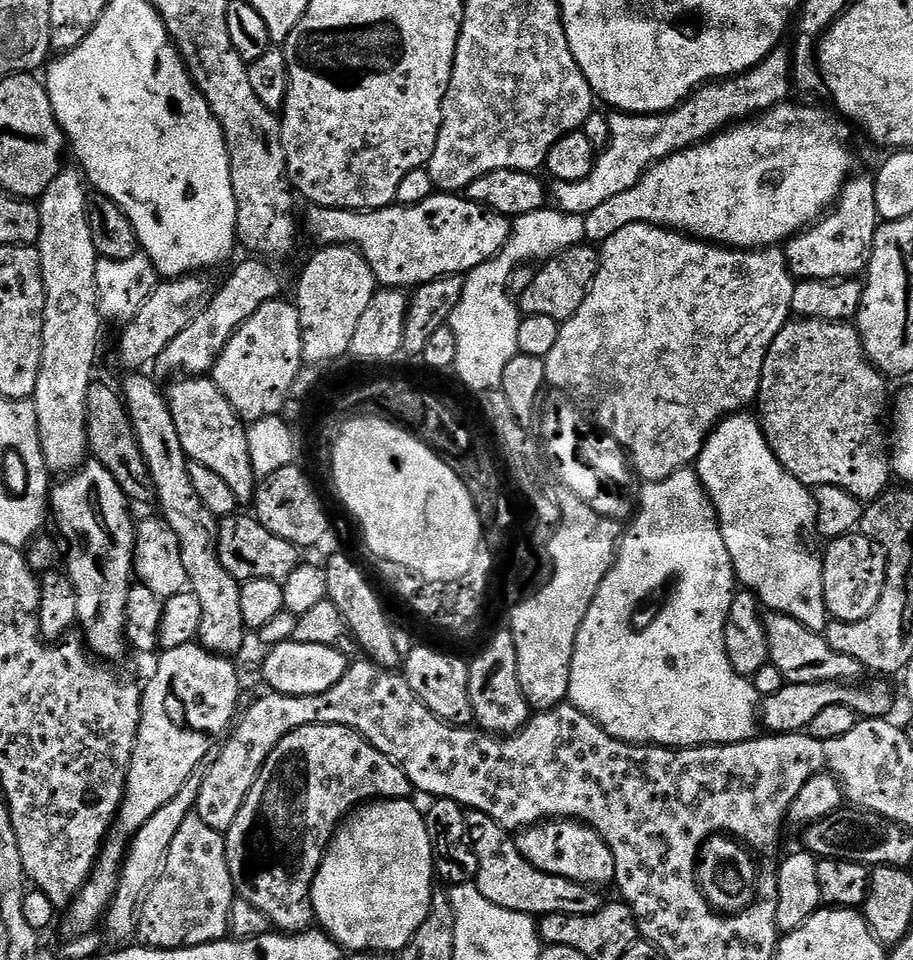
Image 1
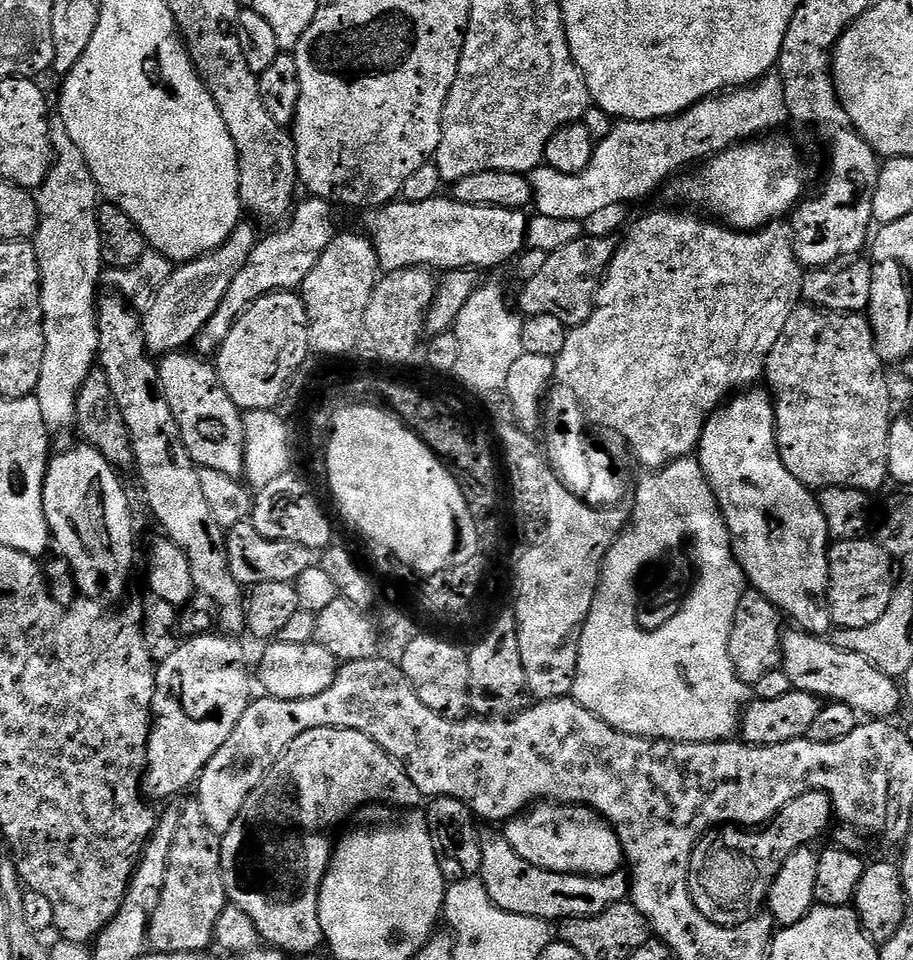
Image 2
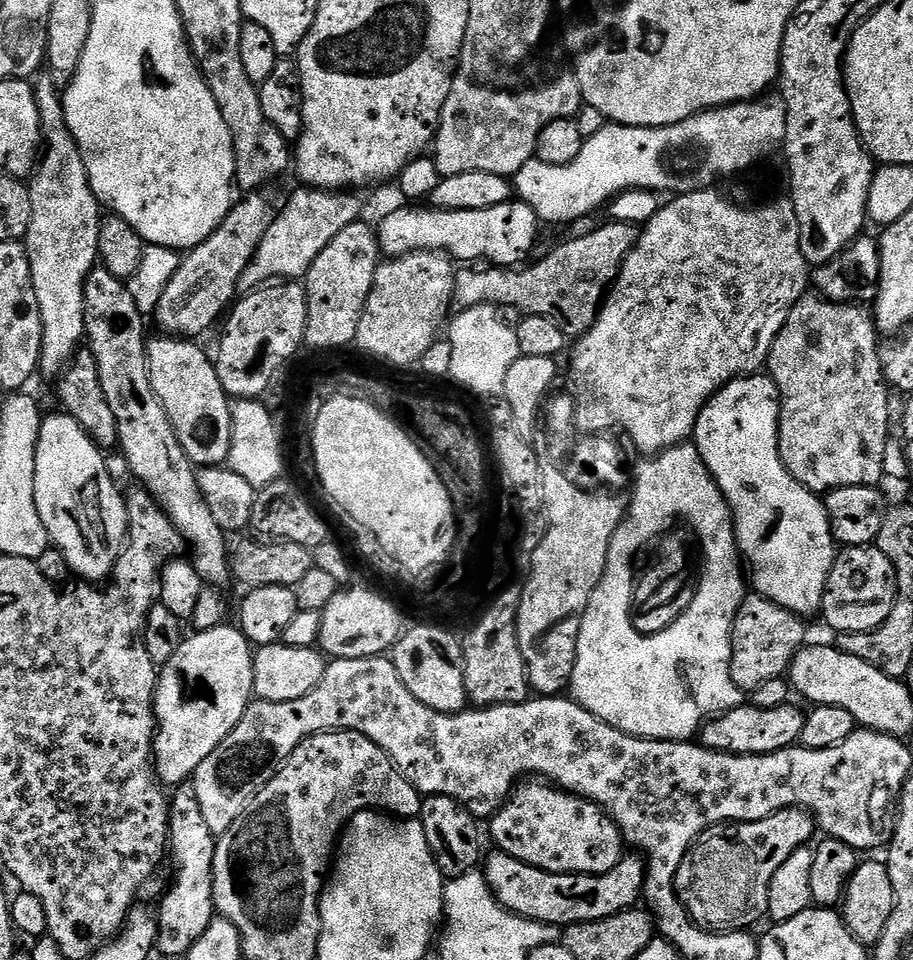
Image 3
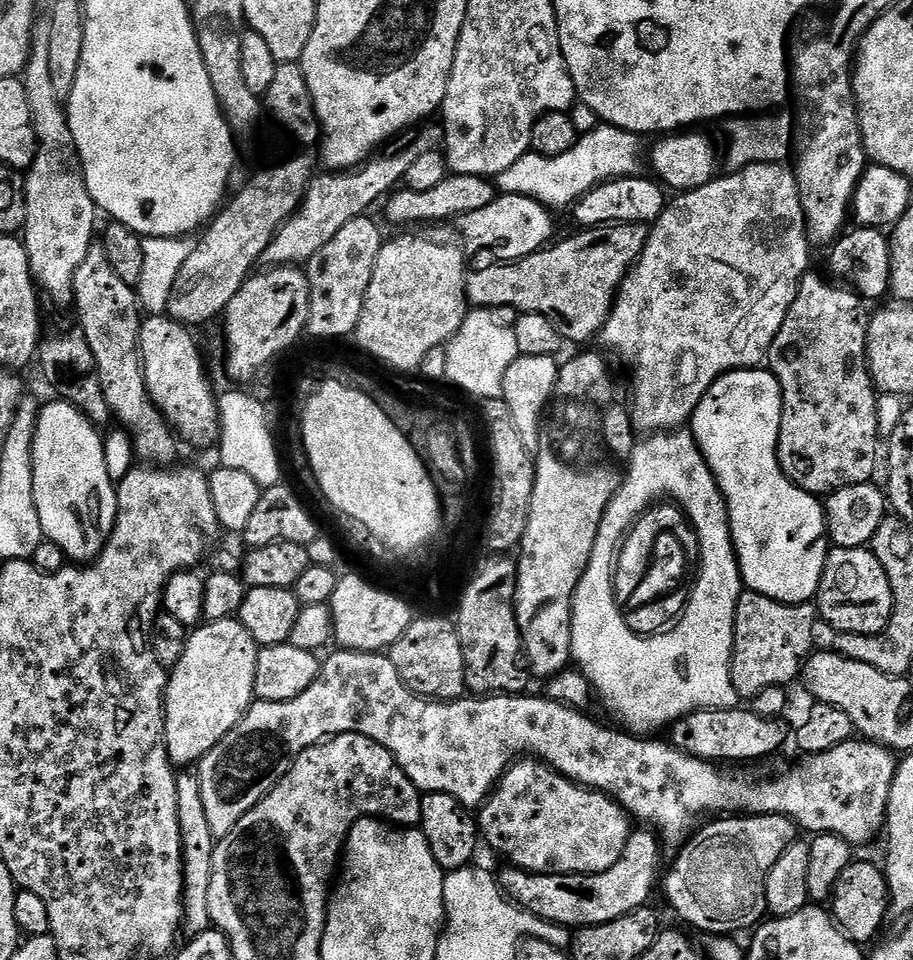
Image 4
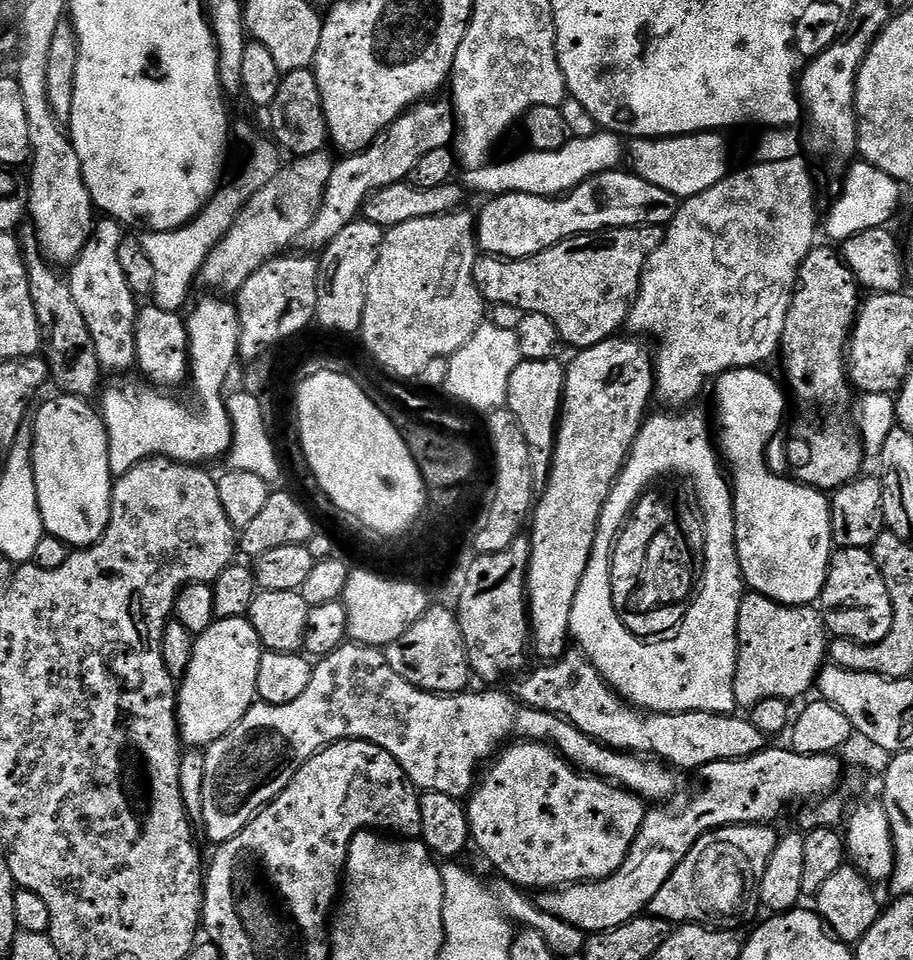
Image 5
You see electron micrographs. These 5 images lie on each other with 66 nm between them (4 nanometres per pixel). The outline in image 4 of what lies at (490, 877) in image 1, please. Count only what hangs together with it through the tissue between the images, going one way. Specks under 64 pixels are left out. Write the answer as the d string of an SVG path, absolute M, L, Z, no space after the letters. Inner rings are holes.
M636 830L628 837L624 856L618 858L618 862L614 862L614 866L610 866L610 870L605 872L599 872L593 876L536 876L533 872L524 872L520 868L504 866L504 869L498 872L498 879L504 895L513 904L524 908L538 918L550 921L551 924L561 924L566 929L579 930L606 922L614 922L618 918L629 916L630 913L638 911L651 901L648 899L651 898L655 888L657 891L658 881L662 876L662 868L660 872L660 848L662 849L662 841L655 832Z

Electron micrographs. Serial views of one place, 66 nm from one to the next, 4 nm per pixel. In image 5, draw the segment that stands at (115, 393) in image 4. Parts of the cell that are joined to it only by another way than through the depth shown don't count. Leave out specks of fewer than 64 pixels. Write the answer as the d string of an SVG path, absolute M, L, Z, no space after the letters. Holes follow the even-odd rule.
M100 218L95 221L91 236L84 249L70 265L66 279L70 294L74 294L74 303L94 338L94 351L98 353L101 369L108 368L112 374L124 374L127 368L136 368L136 314L138 298L126 286L122 275L122 266L118 266L118 246L124 240L125 229L120 221L111 218Z

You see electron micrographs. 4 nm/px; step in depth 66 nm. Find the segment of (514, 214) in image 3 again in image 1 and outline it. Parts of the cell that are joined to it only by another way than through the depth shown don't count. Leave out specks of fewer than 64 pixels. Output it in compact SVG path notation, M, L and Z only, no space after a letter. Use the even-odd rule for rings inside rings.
M433 194L417 204L389 206L356 212L352 208L317 208L312 211L312 232L321 245L347 244L361 252L376 275L377 285L384 288L408 290L428 284L444 276L459 276L472 272L482 262L494 258L506 246L512 232L509 217L492 212L460 194Z

